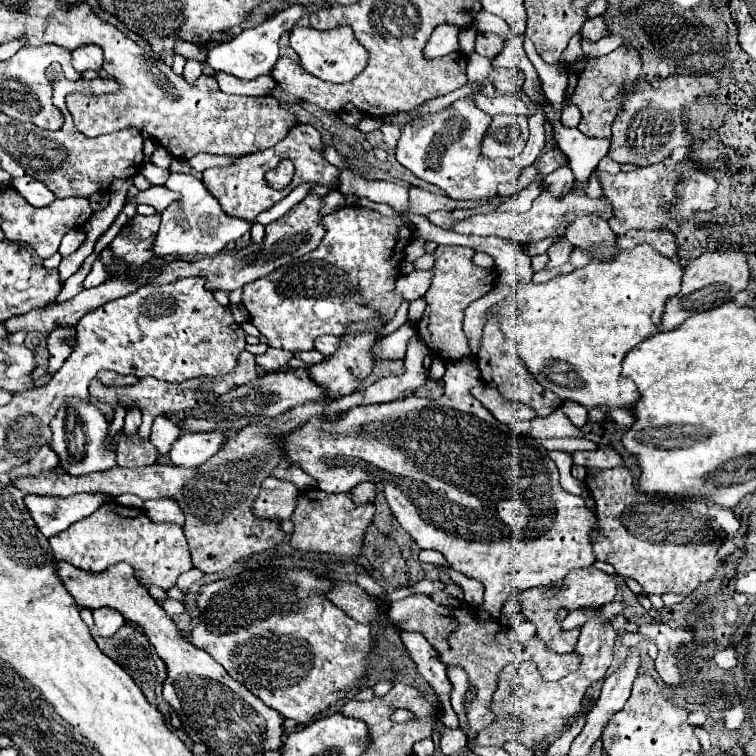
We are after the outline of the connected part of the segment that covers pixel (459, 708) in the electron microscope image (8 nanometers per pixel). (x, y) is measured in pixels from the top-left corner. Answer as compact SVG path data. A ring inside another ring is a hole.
M450 665L448 677L450 677L450 683L452 683L452 693L450 693L452 707L460 717L460 729L466 733L468 721L466 721L466 713L464 713L464 693L468 691L468 677L466 677L466 673L460 665Z

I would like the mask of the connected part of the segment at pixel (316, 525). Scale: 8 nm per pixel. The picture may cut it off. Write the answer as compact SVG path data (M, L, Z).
M320 489L302 491L298 507L292 513L292 521L296 525L292 533L292 547L300 551L336 553L342 559L354 557L362 547L362 537L366 533L366 527L372 523L372 515L374 505L354 505L350 493L330 495Z

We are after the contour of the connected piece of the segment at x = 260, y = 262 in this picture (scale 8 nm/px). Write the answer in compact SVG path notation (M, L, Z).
M306 195L300 203L296 203L286 215L282 215L280 219L272 221L270 225L266 225L266 237L264 243L256 245L250 243L244 249L236 249L232 253L218 253L214 257L204 257L196 263L188 263L188 261L168 261L160 265L158 277L154 279L154 283L162 285L162 283L172 283L176 279L182 277L206 277L206 287L216 291L216 289L224 289L224 291L234 291L244 287L246 283L254 281L256 277L264 277L266 273L272 273L274 269L278 269L280 265L290 263L296 257L302 257L306 253L310 253L312 249L316 249L316 245L320 245L326 227L322 225L322 197L318 195Z

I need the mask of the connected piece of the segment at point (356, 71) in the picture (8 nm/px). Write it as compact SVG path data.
M294 27L290 31L290 47L298 53L300 65L306 73L330 81L330 83L348 83L364 71L368 65L366 49L356 41L350 27L336 27L332 31L316 31L312 27Z

